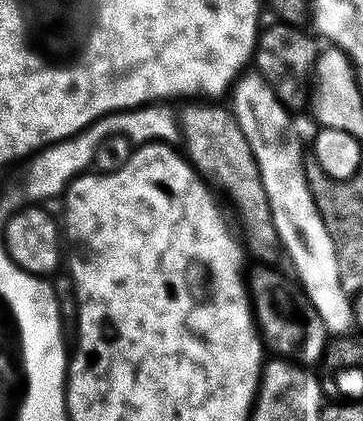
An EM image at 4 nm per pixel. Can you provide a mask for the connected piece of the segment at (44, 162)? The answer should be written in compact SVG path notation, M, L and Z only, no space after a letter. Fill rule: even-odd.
M145 105L133 107L131 111L117 111L97 119L79 135L61 139L58 143L49 143L47 147L35 152L34 158L27 164L29 167L24 171L25 197L28 201L44 201L40 199L48 199L51 195L63 196L68 184L77 175L89 170L94 149L108 135L125 135L133 145L158 142L175 144L182 135L180 121L177 112L168 107L171 106Z

